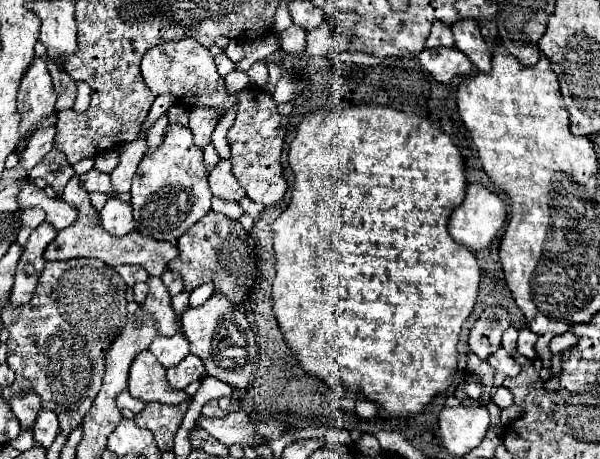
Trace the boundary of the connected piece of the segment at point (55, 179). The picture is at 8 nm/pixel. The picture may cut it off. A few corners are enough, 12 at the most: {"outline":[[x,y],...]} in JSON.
{"outline":[[51,150],[31,170],[61,198],[73,176],[65,154]]}

